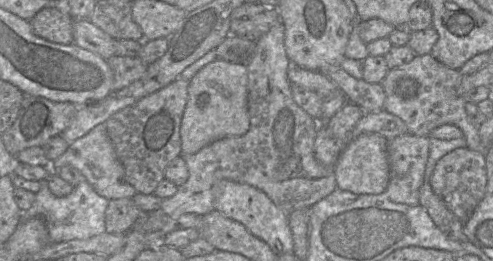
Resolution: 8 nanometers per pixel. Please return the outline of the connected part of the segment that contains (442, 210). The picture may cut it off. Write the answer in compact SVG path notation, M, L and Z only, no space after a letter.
M424 182L420 188L419 204L423 206L436 226L451 239L468 241L464 234L464 223L458 219L433 192L430 182Z

